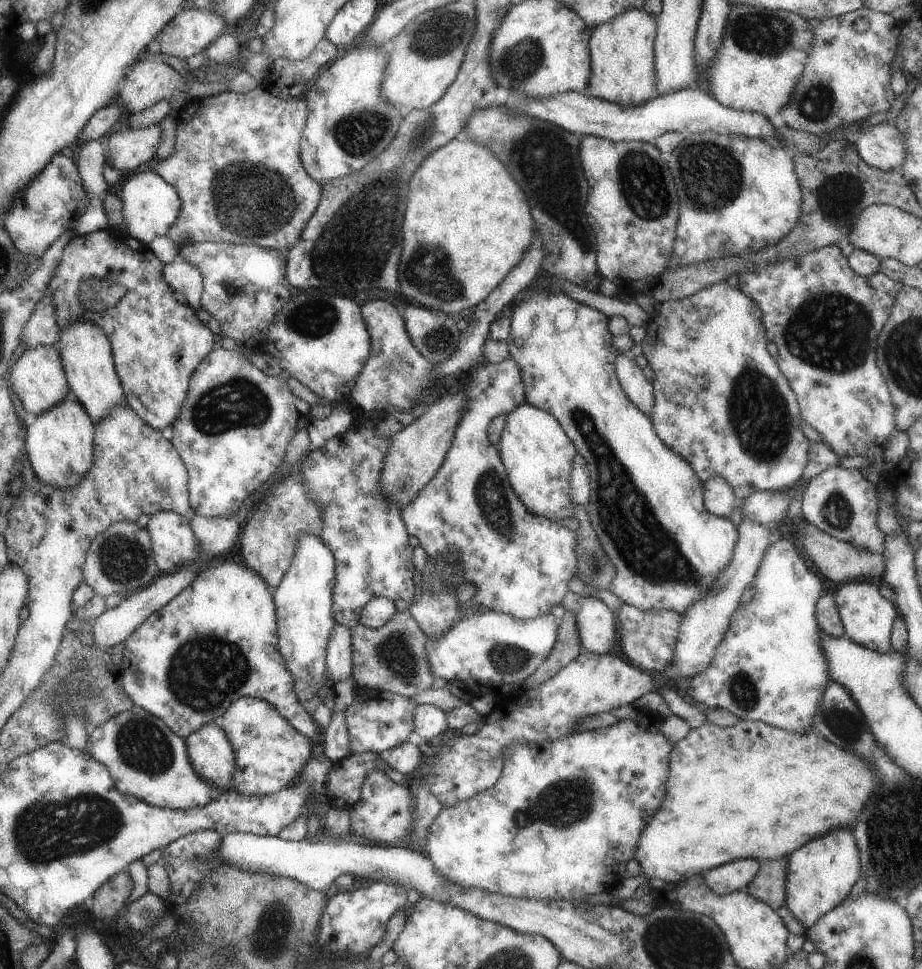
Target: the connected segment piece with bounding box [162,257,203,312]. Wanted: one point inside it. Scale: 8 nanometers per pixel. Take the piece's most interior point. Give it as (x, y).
(181, 277)

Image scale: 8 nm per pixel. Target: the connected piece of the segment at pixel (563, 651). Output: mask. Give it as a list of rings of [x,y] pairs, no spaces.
[[[566,610],[564,616],[558,621],[558,637],[554,648],[534,674],[523,682],[522,688],[536,688],[538,684],[546,682],[548,678],[555,676],[562,668],[573,662],[574,658],[582,652],[580,642],[578,626],[576,626],[576,612]]]

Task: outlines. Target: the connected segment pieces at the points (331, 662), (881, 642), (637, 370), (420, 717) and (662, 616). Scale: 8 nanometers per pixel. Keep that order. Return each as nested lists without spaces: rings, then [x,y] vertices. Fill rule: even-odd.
[[[335,622],[326,648],[326,670],[334,683],[351,678],[352,629]]]
[[[864,580],[846,581],[833,592],[838,614],[844,628],[844,638],[878,654],[892,654],[890,636],[892,626],[899,618],[894,602],[885,600],[879,592],[878,586]]]
[[[621,353],[614,360],[614,370],[624,394],[636,408],[650,415],[654,408],[653,385],[644,376],[643,366],[630,353]]]
[[[432,704],[416,705],[414,732],[422,739],[424,747],[439,734],[448,734],[446,713]]]
[[[622,604],[620,610],[615,612],[619,626],[620,644],[618,647],[622,654],[638,669],[650,674],[664,674],[674,660],[674,650],[678,642],[680,614],[669,609],[641,610],[640,608]]]

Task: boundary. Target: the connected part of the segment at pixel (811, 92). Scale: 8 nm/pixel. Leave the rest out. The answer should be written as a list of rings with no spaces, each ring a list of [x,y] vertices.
[[[868,8],[823,19],[820,26],[812,30],[812,40],[808,46],[810,54],[806,56],[804,72],[790,96],[790,102],[778,112],[786,121],[786,127],[811,134],[830,134],[840,130],[844,124],[850,126],[856,120],[864,121],[873,113],[888,111],[895,99],[890,80],[901,28],[902,23],[895,20],[891,14],[883,14]]]

